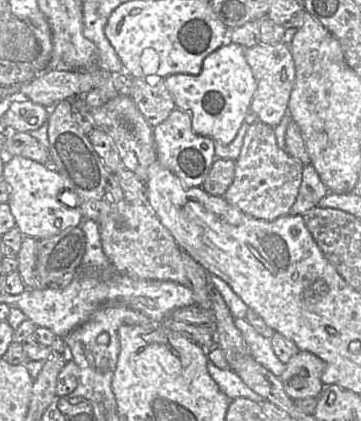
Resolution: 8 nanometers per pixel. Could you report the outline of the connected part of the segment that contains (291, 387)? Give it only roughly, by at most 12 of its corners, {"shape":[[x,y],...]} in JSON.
{"shape":[[300,350],[279,379],[293,400],[318,398],[325,363]]}

